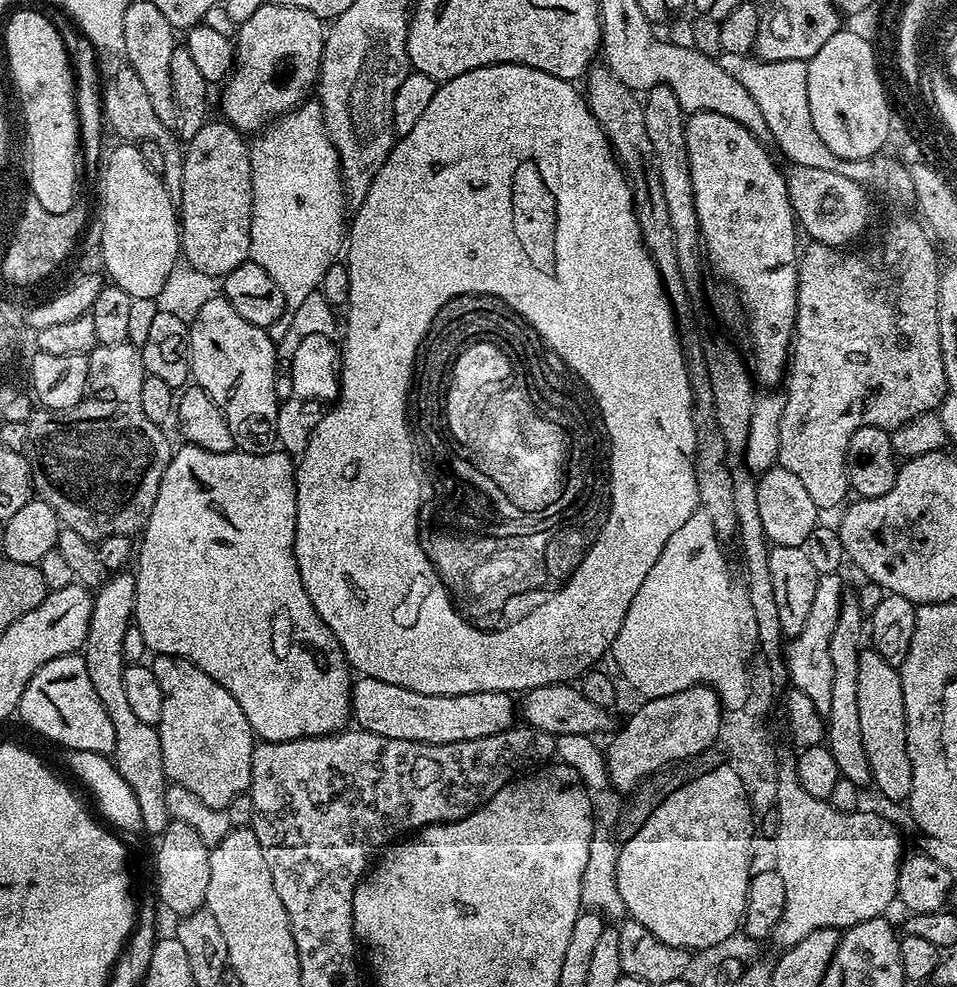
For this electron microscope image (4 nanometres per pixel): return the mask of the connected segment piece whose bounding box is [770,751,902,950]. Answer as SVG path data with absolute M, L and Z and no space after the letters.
M779 753L776 773L778 794L775 811L778 830L774 839L774 870L778 878L782 878L782 886L786 886L786 906L782 910L782 918L772 928L770 940L777 944L777 949L787 950L802 942L806 934L814 934L814 930L845 930L854 927L856 923L866 922L867 919L883 917L888 912L888 903L897 899L896 883L902 853L900 854L900 836L896 833L895 826L876 812L839 812L827 800L806 794L802 782L798 782L796 756L793 753Z

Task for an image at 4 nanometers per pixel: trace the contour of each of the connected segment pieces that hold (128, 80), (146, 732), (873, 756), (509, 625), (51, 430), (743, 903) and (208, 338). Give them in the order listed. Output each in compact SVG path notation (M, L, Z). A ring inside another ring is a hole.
M121 66L109 80L106 80L102 88L101 108L108 108L108 116L112 124L122 134L128 134L128 142L140 142L147 139L155 141L159 146L163 158L163 170L160 173L163 189L169 195L171 204L178 208L182 202L182 175L185 169L183 147L177 142L171 129L158 120L150 106L150 98L147 97L142 82L132 68Z
M121 570L109 575L101 588L95 589L92 598L90 626L84 639L82 655L86 662L86 670L90 670L90 682L98 698L106 706L106 714L110 714L110 722L114 722L114 740L116 751L114 763L119 774L126 780L136 798L139 812L142 813L142 828L152 838L159 837L170 823L166 810L166 790L170 783L162 766L162 746L159 731L153 725L140 721L134 715L133 708L126 698L126 689L122 687L122 674L126 661L122 654L122 638L126 638L126 630L133 623L136 610L136 577L131 571Z
M864 650L858 658L858 726L862 728L862 743L869 763L871 783L888 800L907 801L912 789L912 767L906 742L906 706L902 694L902 682L897 668L890 666L886 658L877 652Z
M491 64L474 70L466 70L466 74L458 74L458 78L443 81L437 87L434 98L430 98L426 111L418 117L414 130L410 130L410 134L399 137L393 143L386 162L382 162L382 170L378 170L378 174L374 174L374 182L370 182L370 190L366 190L366 198L355 209L356 217L353 220L351 217L350 227L346 232L346 256L348 252L346 263L350 274L350 294L346 305L348 329L344 332L344 344L342 342L340 392L335 403L325 411L318 426L314 426L304 455L298 460L296 468L296 561L298 562L298 570L302 574L302 586L306 586L306 594L310 594L310 602L314 602L314 610L318 610L322 622L326 622L326 626L330 626L334 638L338 638L338 642L342 646L344 659L360 676L378 678L378 682L390 682L390 686L402 686L406 690L414 690L418 694L430 694L431 696L457 696L458 694L478 694L479 692L523 694L538 686L566 684L575 681L585 672L595 669L599 665L596 663L603 656L609 655L612 644L618 638L618 630L622 630L626 610L630 610L630 602L634 602L634 594L638 594L638 586L642 586L646 574L650 574L650 566L654 566L654 562L658 562L658 554L662 554L666 542L670 542L670 534L674 534L674 530L678 530L678 526L686 526L686 518L690 518L690 514L694 514L698 510L700 495L692 465L692 456L696 453L694 422L692 421L692 391L684 365L684 351L680 349L680 335L676 333L676 315L672 312L672 303L668 301L668 295L664 292L664 283L661 282L658 270L644 245L636 211L632 205L632 188L628 185L628 179L624 177L624 169L621 168L620 162L616 158L616 153L608 136L604 133L604 128L588 109L585 93L581 89L579 92L576 87L577 85L571 80L554 78L534 66L526 66L525 64ZM448 288L472 288L472 292L452 292L452 296L448 296L448 300L440 300L440 296L448 294ZM480 288L504 288L504 296L516 296L516 304L520 304L520 308L516 308L516 304L508 304L508 300L504 300L504 296L496 296L496 292L480 292ZM456 300L492 300L492 304L500 304L500 308L504 308L504 312L512 312L512 316L516 316L516 320L520 320L520 324L524 324L524 328L528 328L528 332L532 332L532 336L536 336L536 340L540 340L540 348L544 348L544 352L548 352L548 356L552 356L552 360L556 360L556 364L560 364L560 368L564 368L564 376L568 376L568 384L572 384L572 388L580 388L580 396L584 396L584 400L588 400L588 408L592 408L592 416L596 416L596 420L592 420L592 428L596 428L596 432L600 432L600 444L604 444L604 476L584 476L584 480L580 480L580 496L576 496L576 504L572 504L572 508L560 508L560 512L556 512L556 516L548 516L548 520L552 520L552 524L548 524L548 528L544 528L544 548L540 548L540 584L532 584L532 588L520 588L520 592L516 592L516 588L512 588L512 592L508 592L508 596L504 596L504 600L500 600L500 604L496 604L496 608L492 608L492 604L488 604L488 596L484 596L484 600L476 600L476 596L472 596L472 592L468 592L468 572L464 572L464 576L460 576L460 580L464 580L464 584L460 584L460 592L456 592L456 588L452 588L452 576L448 576L448 564L436 564L436 556L432 556L432 548L424 548L424 516L428 516L428 508L440 508L440 504L448 504L448 496L452 496L452 484L460 484L460 488L456 488L456 492L464 492L464 496L468 496L468 444L460 444L460 440L451 442L440 440L440 436L443 436L446 430L442 429L442 421L438 418L439 409L420 408L420 368L432 368L432 364L420 364L420 360L424 360L424 352L428 352L428 336L432 336L432 328L436 328L436 320L440 320L440 316L444 316L444 308L448 308L448 304L456 304ZM556 344L560 344L560 352L568 352L568 360L564 360L564 356L560 356L560 352L556 352ZM412 444L426 444L426 447L418 447L417 454L412 455ZM400 461L404 464L411 462L412 471L408 468L400 468ZM330 494L352 496L352 528L344 528L338 522L338 518L330 506Z
M97 344L88 357L88 389L84 392L84 397L74 406L65 412L52 412L49 408L40 408L33 411L32 417L28 419L28 442L26 455L28 465L32 467L32 486L35 495L44 500L56 511L57 518L63 527L82 534L82 538L98 542L102 538L110 538L112 534L122 534L123 536L135 537L143 529L145 522L150 518L150 510L154 510L154 502L158 498L158 486L162 474L166 474L166 466L172 461L173 445L168 445L168 440L164 437L165 429L159 424L150 422L142 410L142 382L146 375L142 354L140 350L132 344L119 344L118 346L106 346Z
M721 762L717 768L712 768L709 772L704 772L701 776L693 778L689 784L684 784L681 788L676 788L652 813L648 816L648 821L622 844L620 857L617 862L617 884L618 891L625 903L626 913L631 919L637 920L654 938L658 938L662 943L669 944L675 948L693 950L692 948L716 948L719 944L724 944L741 927L744 913L748 910L748 887L754 875L752 868L752 832L754 836L754 813L746 790L742 786L742 778L732 769L731 764Z
M219 294L210 298L190 322L188 359L192 362L191 379L195 387L206 390L206 394L210 394L212 401L220 407L230 426L230 434L234 438L236 448L250 454L266 454L273 451L281 401L276 394L276 345L268 337L267 331L254 326L254 322L246 322L246 318L242 318L242 314L238 314L238 310L234 310L234 306L230 306L230 302Z

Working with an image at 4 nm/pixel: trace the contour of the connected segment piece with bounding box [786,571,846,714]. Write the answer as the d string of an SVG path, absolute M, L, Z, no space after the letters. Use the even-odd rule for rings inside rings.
M841 573L821 575L818 590L814 590L814 602L810 605L810 614L802 630L791 637L786 644L786 676L795 691L806 694L814 702L816 711L827 714L830 710L830 697L833 692L833 667L830 664L830 638L837 625L840 604L843 602L846 589L840 581Z

